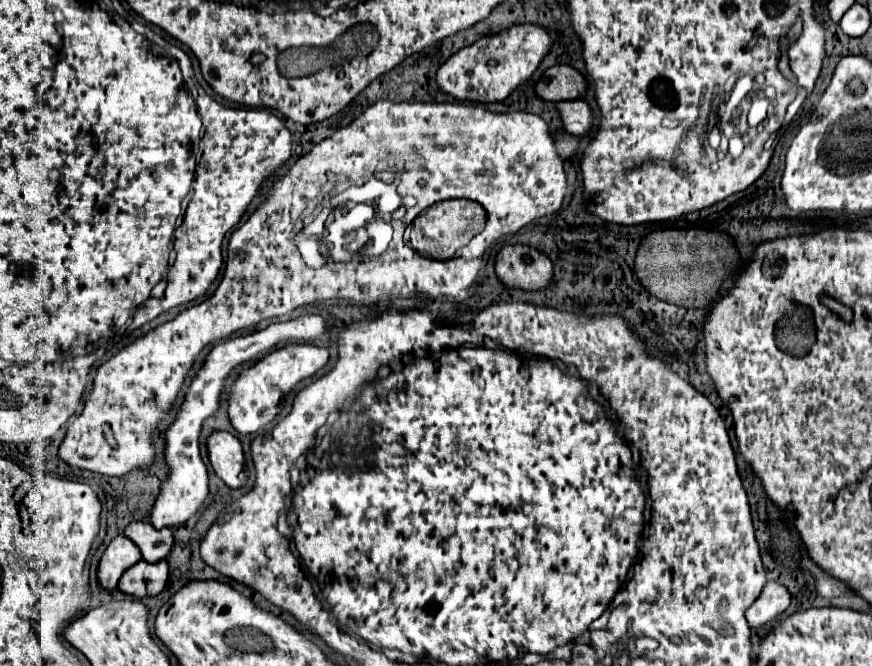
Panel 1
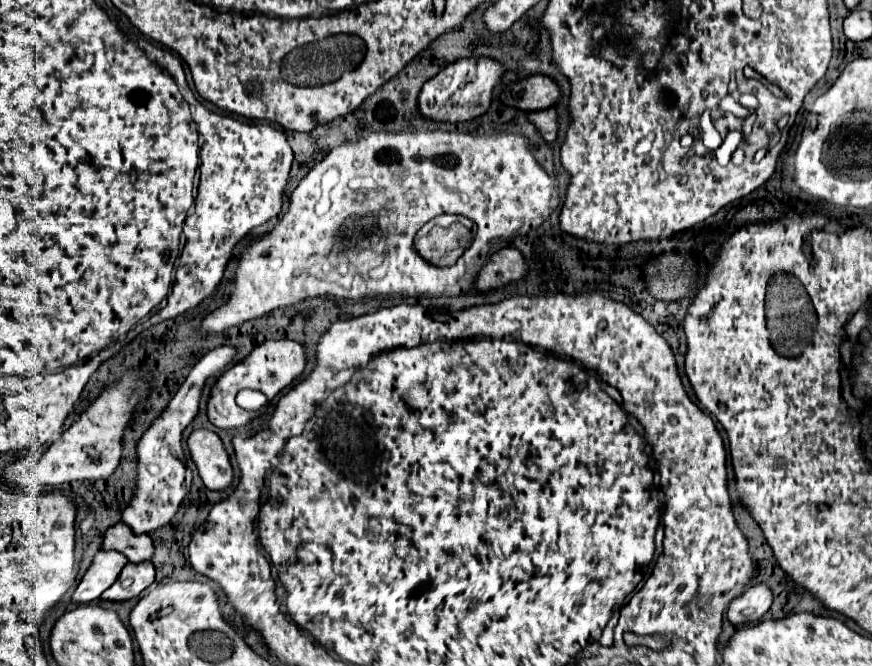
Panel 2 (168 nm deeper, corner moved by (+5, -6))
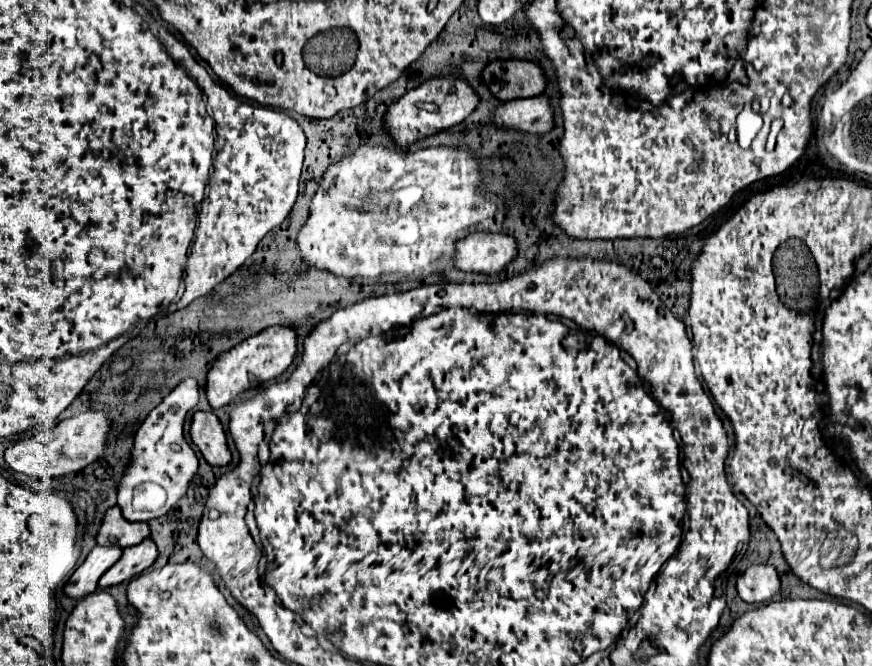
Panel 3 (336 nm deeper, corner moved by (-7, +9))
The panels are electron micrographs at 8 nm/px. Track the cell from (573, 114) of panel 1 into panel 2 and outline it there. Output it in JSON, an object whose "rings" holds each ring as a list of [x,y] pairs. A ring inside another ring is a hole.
{"rings":[[[546,108],[540,112],[532,112],[530,120],[536,124],[536,128],[540,130],[542,138],[546,142],[554,142],[558,136],[558,112],[556,108]]]}

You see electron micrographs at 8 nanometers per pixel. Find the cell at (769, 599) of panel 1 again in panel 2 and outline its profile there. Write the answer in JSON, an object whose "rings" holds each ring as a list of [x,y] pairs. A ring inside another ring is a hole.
{"rings":[[[756,584],[730,604],[726,616],[734,626],[748,626],[758,622],[770,610],[772,602],[774,602],[772,590],[764,584]]]}

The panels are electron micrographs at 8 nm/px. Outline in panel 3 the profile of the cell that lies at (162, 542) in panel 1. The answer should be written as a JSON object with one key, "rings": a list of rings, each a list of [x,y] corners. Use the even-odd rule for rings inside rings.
{"rings":[[[118,507],[106,511],[96,543],[102,547],[130,547],[150,537],[148,523],[130,523],[122,517]]]}

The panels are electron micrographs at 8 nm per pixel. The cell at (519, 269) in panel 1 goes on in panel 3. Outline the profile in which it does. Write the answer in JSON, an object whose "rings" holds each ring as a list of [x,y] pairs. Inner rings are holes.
{"rings":[[[470,233],[456,241],[456,267],[472,273],[496,273],[516,257],[516,241],[504,233]]]}

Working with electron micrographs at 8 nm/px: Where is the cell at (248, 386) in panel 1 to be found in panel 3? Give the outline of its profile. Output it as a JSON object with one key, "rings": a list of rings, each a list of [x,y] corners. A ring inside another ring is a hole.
{"rings":[[[268,327],[258,335],[252,335],[232,347],[230,351],[218,355],[212,363],[206,379],[206,399],[212,409],[220,409],[228,405],[234,397],[250,389],[248,373],[254,373],[256,379],[274,379],[284,373],[296,355],[296,333],[290,327]]]}

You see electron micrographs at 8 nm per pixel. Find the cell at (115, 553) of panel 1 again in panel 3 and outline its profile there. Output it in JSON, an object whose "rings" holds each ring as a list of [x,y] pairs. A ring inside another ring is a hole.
{"rings":[[[94,547],[86,561],[72,573],[64,585],[64,593],[70,599],[82,599],[98,589],[98,579],[110,569],[122,555],[120,547]]]}

